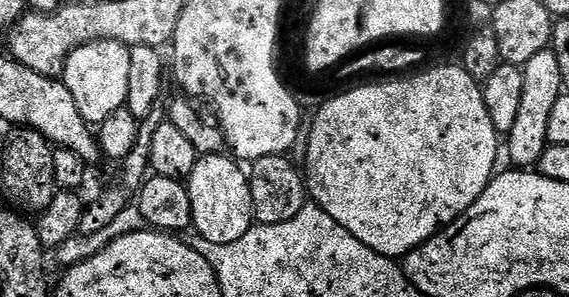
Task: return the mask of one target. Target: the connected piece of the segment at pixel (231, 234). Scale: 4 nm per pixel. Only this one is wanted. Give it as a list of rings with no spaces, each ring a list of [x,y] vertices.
[[[199,156],[188,178],[188,188],[192,229],[201,240],[213,245],[236,243],[255,224],[249,178],[233,156]]]

